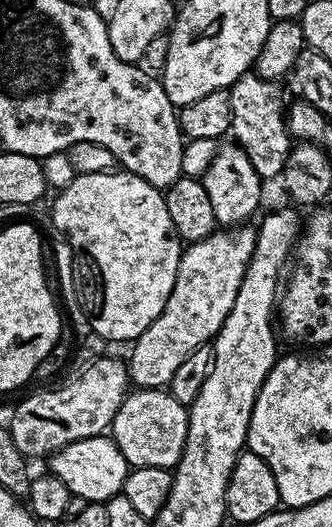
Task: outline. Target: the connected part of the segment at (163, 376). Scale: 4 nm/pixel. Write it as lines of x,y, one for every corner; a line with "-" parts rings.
238,225
232,229
214,230
207,238
198,243
190,243
182,250
175,285
171,289
171,297
167,297
167,305
163,305
163,313
159,313
159,317
151,321
148,329
132,344
133,352
127,355
129,381
134,388
168,388
171,377
175,377
175,369
183,365
183,360
191,357
195,349
206,346
216,336
227,313
231,313
231,305
235,305
239,285
243,281
256,244
256,230
252,226
249,228
249,225

